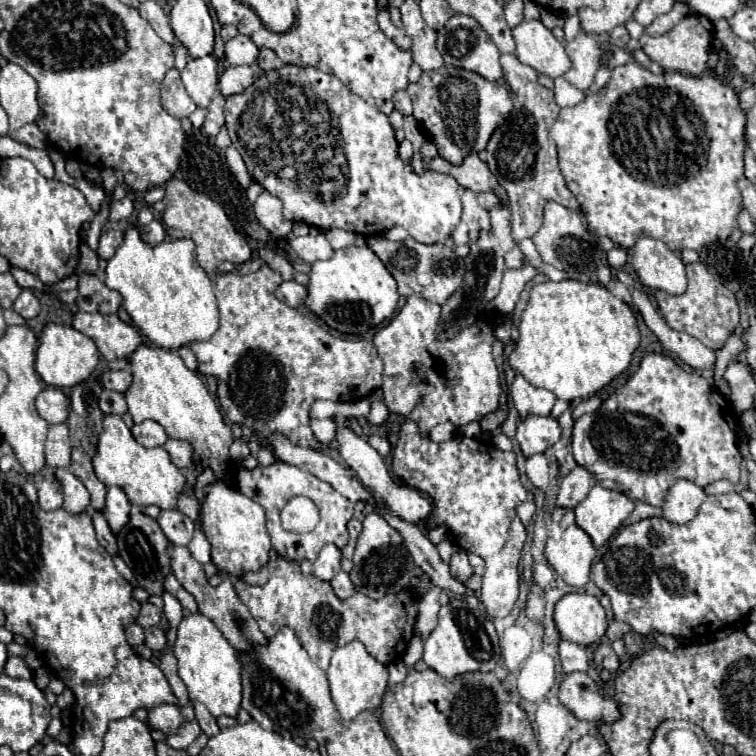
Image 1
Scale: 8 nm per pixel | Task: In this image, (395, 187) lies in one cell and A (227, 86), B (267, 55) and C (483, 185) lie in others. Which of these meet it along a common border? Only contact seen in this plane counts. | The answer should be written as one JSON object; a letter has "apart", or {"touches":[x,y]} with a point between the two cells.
{"A":{"touches":[241,91]},"B":{"touches":[276,69]},"C":{"touches":[445,174]}}

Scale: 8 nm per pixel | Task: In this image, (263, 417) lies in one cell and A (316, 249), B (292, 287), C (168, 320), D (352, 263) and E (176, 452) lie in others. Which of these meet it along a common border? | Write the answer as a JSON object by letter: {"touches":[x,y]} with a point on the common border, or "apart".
{"A":"apart","B":{"touches":[283,300]},"C":{"touches":[214,294]},"D":{"touches":[324,325]},"E":"apart"}

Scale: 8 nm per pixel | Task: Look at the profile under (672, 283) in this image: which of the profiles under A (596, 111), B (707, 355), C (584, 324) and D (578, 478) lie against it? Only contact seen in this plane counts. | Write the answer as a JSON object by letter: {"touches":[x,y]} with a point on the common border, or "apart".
{"A":{"touches":[655,238]},"B":{"touches":[635,276]},"C":"apart","D":"apart"}

